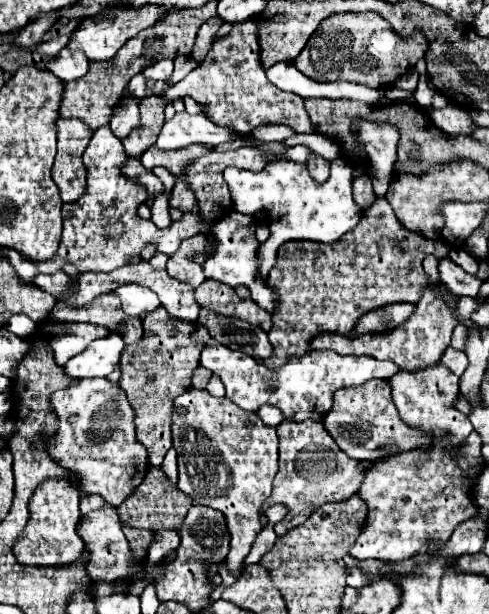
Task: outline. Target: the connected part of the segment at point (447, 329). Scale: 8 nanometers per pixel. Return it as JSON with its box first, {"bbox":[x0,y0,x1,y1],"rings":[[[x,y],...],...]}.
{"bbox":[310,255,460,371],"rings":[[[426,255],[424,273],[432,279],[432,283],[428,283],[422,289],[422,297],[416,303],[414,313],[400,327],[394,327],[392,331],[386,331],[386,333],[366,333],[366,335],[358,335],[358,337],[348,337],[348,335],[330,333],[330,331],[318,333],[316,337],[310,339],[310,351],[332,349],[340,355],[370,355],[376,359],[394,361],[396,365],[400,365],[400,369],[406,369],[406,371],[416,371],[416,369],[426,369],[428,365],[436,365],[440,361],[440,357],[444,355],[446,347],[450,345],[454,327],[460,323],[454,309],[448,307],[446,301],[440,297],[440,291],[444,289],[444,283],[440,281],[440,275],[438,275],[440,259],[442,257]]]}

